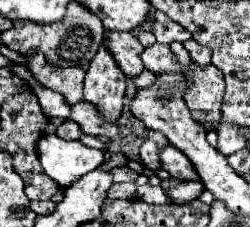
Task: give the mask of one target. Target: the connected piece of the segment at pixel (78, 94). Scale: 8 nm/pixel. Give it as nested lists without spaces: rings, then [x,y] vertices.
[[[40,52],[26,54],[24,64],[43,87],[62,94],[69,105],[73,106],[82,100],[86,72],[80,66],[70,66],[70,68],[52,66],[46,62],[44,54]]]

